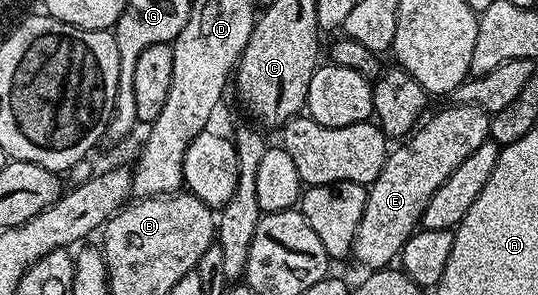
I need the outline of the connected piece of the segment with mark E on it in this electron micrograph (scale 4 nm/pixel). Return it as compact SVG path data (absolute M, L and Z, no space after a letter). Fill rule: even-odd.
M453 103L450 109L441 109L433 118L431 117L412 136L402 140L398 144L401 145L398 149L396 146L390 152L389 157L383 163L383 171L379 171L379 179L375 179L372 185L368 186L363 207L363 219L359 219L359 231L353 240L351 254L352 260L355 259L359 264L366 265L364 267L366 270L384 269L392 266L400 258L401 248L420 226L421 216L431 195L435 195L435 191L439 191L439 187L443 187L443 183L447 183L451 171L455 171L455 167L459 167L459 163L463 163L463 159L467 159L467 155L471 155L471 151L479 151L483 142L489 140L490 114L477 105Z

